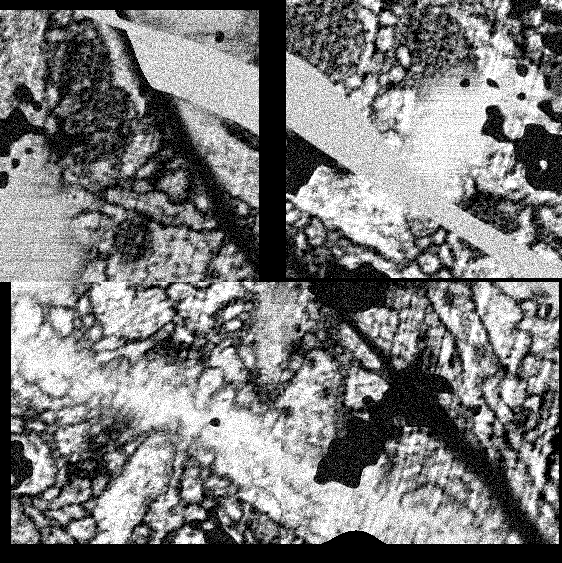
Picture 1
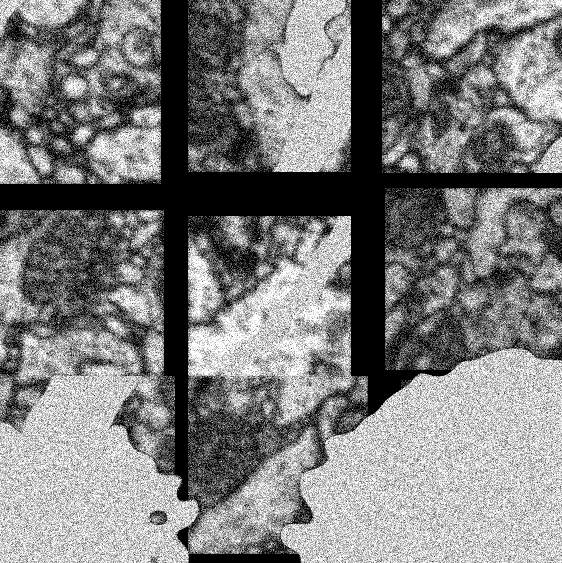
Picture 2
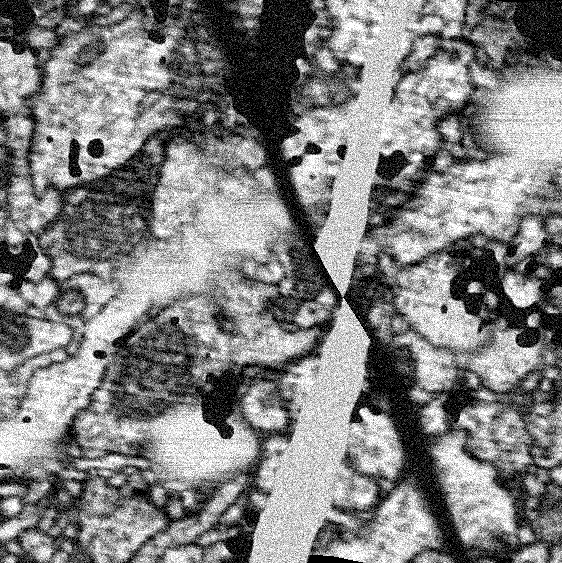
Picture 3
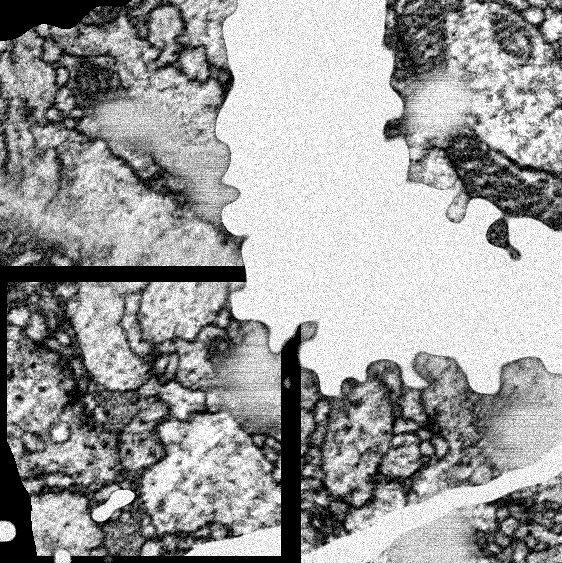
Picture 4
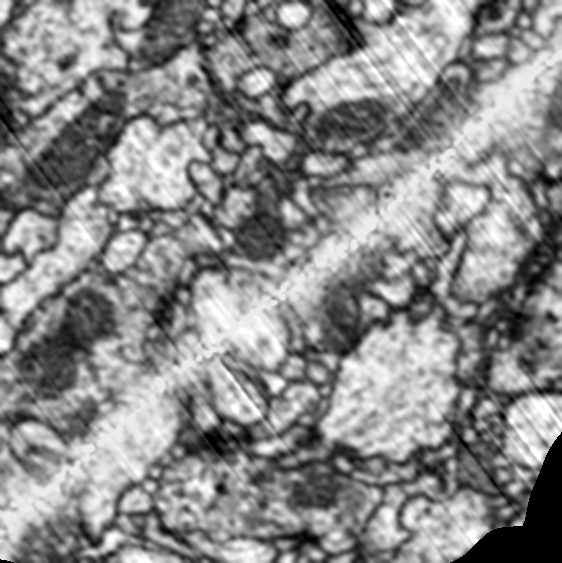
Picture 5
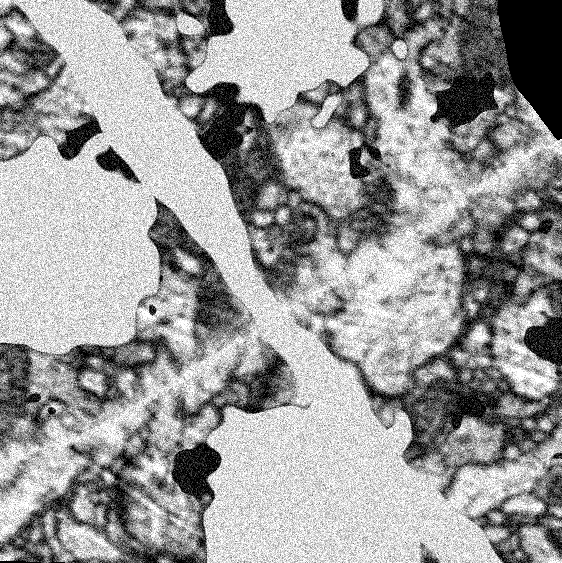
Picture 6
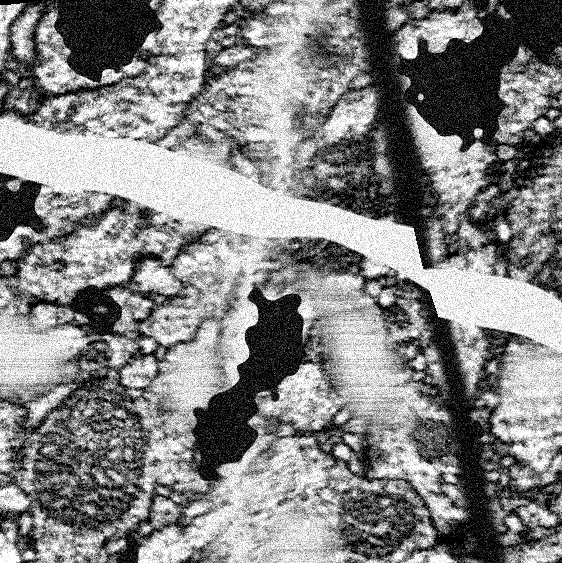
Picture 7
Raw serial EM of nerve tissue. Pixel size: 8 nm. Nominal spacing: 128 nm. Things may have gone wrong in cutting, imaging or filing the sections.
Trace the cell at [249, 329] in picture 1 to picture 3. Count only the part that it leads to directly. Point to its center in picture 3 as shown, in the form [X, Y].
[411, 371]

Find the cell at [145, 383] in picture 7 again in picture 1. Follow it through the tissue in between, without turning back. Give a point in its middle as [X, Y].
[367, 208]

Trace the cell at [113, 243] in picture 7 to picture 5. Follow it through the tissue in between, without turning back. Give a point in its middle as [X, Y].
[65, 149]

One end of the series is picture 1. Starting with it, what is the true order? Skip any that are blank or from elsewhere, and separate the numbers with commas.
1, 2, 3, 4, 5, 6, 7

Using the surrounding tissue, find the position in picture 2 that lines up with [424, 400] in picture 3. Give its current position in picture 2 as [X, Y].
[515, 161]

